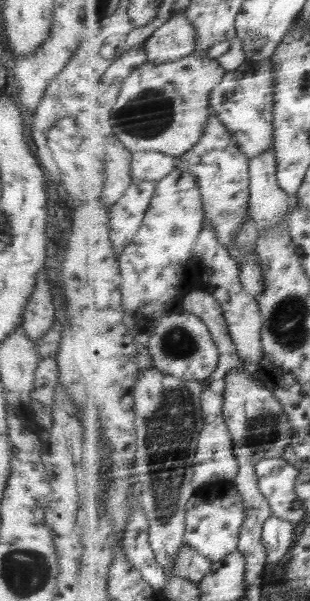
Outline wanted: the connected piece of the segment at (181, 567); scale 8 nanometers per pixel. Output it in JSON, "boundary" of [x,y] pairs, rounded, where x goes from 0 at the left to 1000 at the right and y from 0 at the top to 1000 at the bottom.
{"boundary":[[[594,907],[577,918],[577,933],[555,948],[542,948],[542,962],[574,957],[626,968],[652,968],[658,962],[694,948],[694,937],[681,928],[658,925],[632,910]]]}

